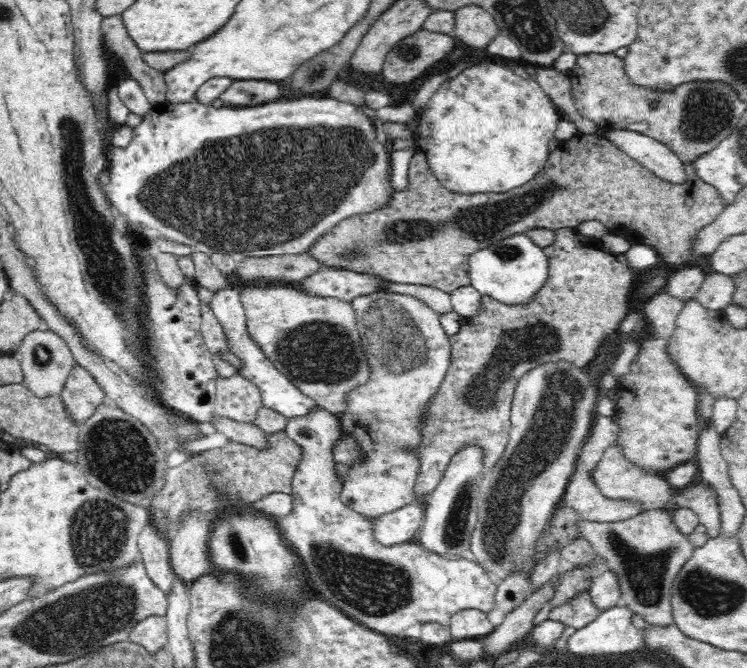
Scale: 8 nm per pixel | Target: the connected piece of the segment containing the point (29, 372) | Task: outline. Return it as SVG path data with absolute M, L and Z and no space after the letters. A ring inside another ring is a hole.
M52 330L30 332L22 344L12 352L12 356L21 363L22 383L40 398L46 398L48 395L60 396L72 367L77 364L67 342Z

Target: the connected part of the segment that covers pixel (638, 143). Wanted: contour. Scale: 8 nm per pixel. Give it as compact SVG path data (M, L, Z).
M620 129L607 131L605 138L614 142L628 156L656 176L672 183L683 183L687 179L685 163L665 144L634 131Z

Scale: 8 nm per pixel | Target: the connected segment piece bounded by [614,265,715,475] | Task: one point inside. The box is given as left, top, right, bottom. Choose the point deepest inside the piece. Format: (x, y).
(659, 418)

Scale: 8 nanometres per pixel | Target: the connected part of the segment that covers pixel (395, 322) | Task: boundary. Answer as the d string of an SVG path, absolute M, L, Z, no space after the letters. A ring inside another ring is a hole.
M382 290L356 296L350 304L355 310L362 345L368 353L371 377L345 396L347 407L339 413L341 432L355 438L359 450L363 450L363 459L354 464L346 474L340 496L342 503L348 508L369 518L378 518L410 504L414 498L419 498L414 495L414 484L421 466L416 448L422 442L422 412L440 390L440 384L450 366L452 347L439 322L441 314L413 296Z

